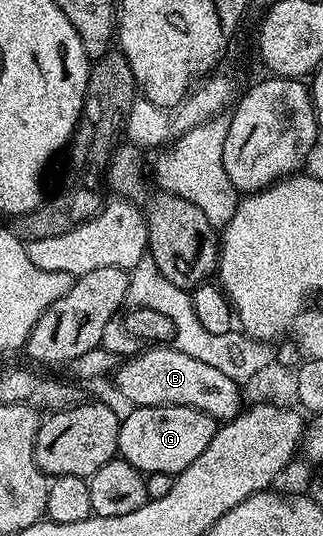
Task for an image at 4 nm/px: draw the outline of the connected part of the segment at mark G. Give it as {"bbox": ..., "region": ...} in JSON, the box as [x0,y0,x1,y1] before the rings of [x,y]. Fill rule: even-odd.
{"bbox":[118,407,219,475],"region":[[[134,407],[118,425],[118,455],[146,475],[178,475],[208,449],[219,424],[191,407]]]}

